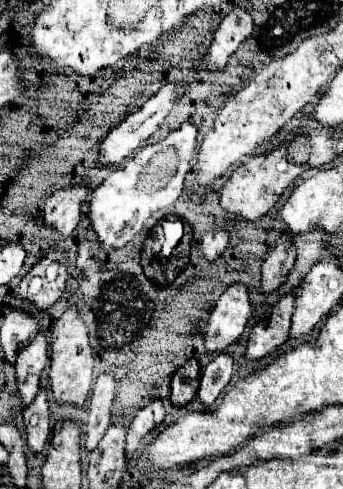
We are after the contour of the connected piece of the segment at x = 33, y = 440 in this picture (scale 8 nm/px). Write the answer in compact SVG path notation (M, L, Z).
M39 390L33 404L29 404L23 410L23 422L25 422L25 434L27 434L27 446L33 454L39 454L45 450L49 440L49 402L47 402L47 390Z

